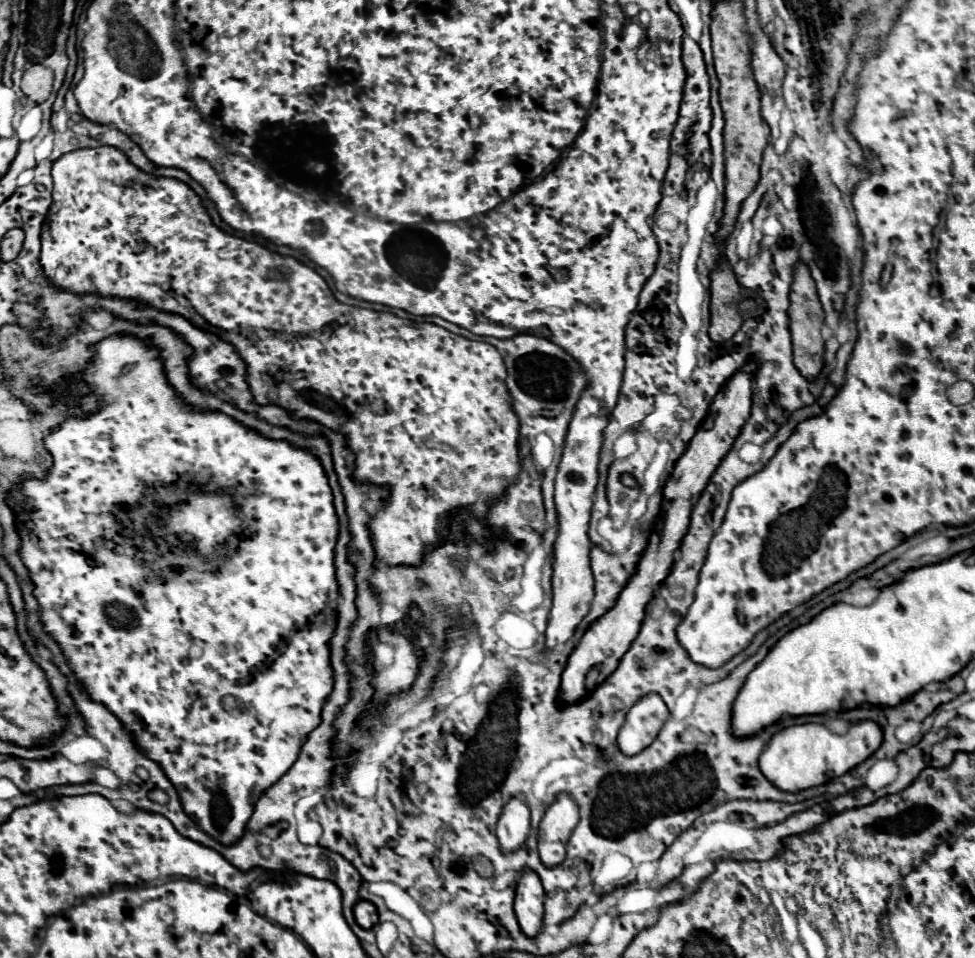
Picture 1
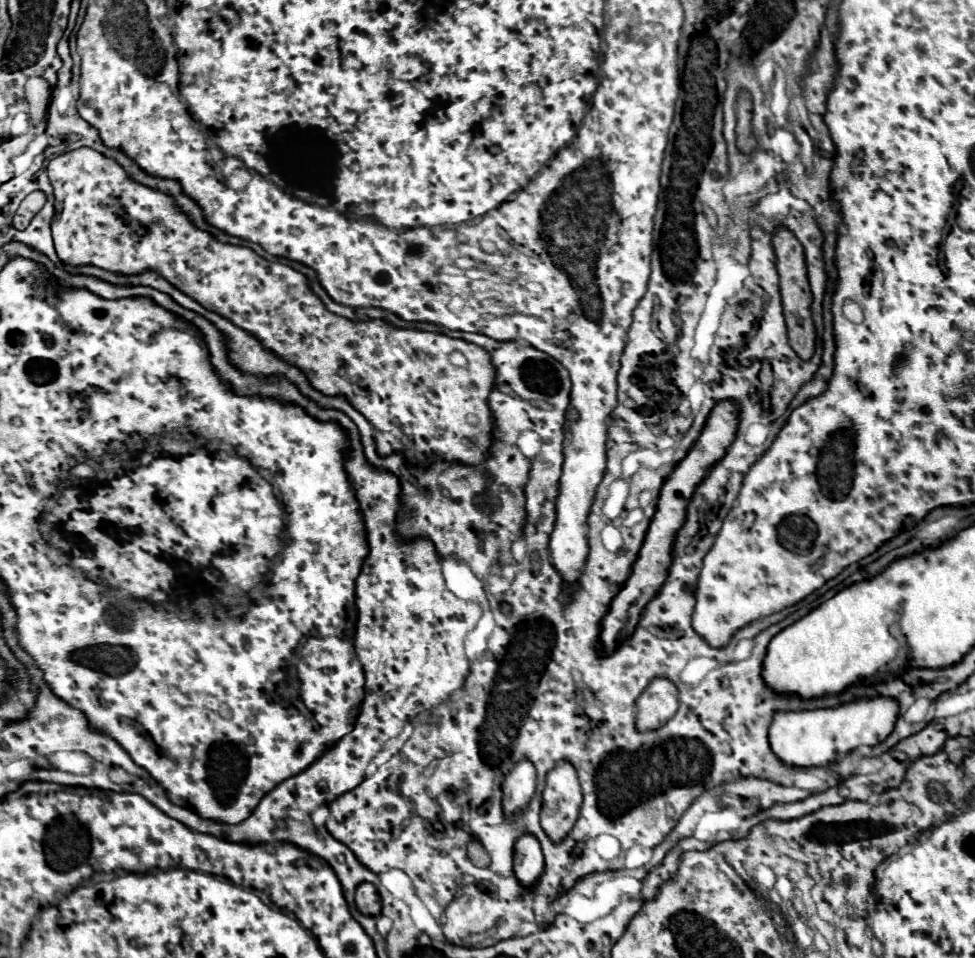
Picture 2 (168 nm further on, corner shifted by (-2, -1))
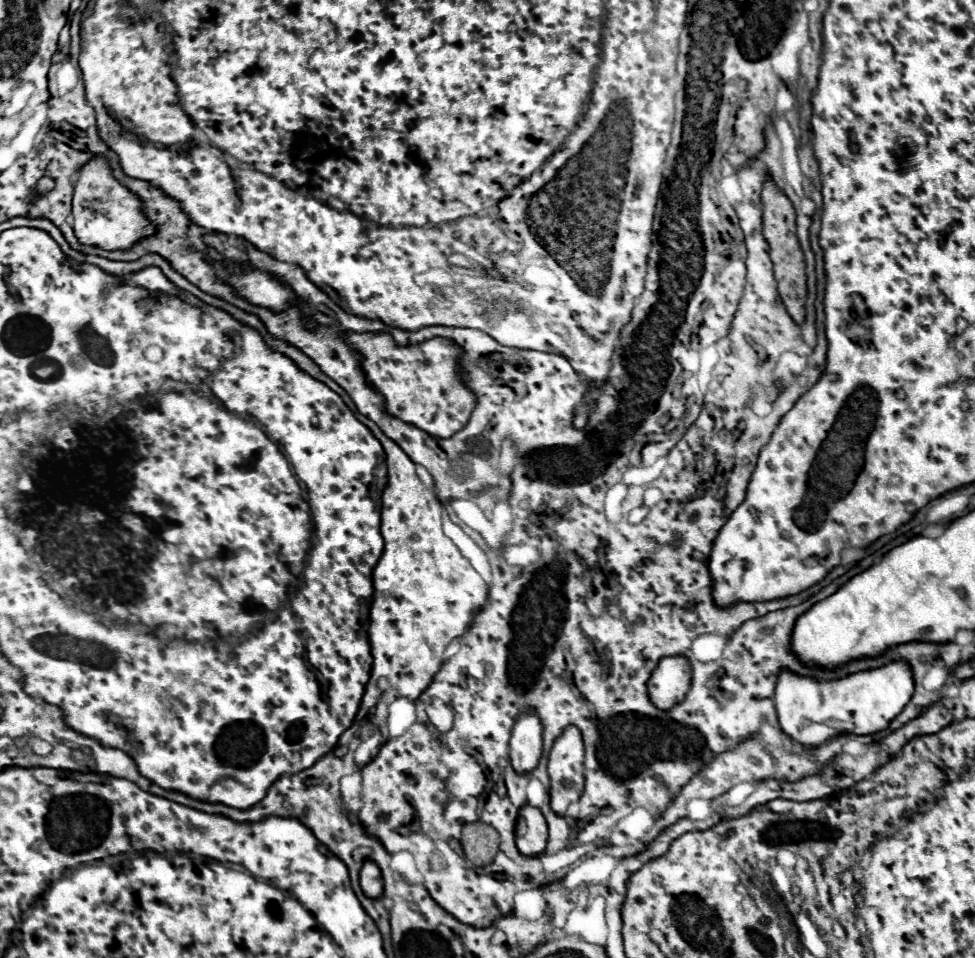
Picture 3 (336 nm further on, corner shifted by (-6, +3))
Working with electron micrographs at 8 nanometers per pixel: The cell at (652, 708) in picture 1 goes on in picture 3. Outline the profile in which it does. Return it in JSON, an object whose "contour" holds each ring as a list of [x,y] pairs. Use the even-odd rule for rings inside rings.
{"contour":[[[666,656],[660,660],[648,680],[650,700],[660,710],[670,710],[674,704],[684,700],[690,688],[692,668],[686,656]]]}

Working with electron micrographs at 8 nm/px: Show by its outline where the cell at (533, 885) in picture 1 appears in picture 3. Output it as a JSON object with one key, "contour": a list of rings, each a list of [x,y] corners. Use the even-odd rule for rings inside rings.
{"contour":[[[524,804],[516,822],[516,846],[526,856],[540,856],[546,848],[548,826],[542,812],[536,806]]]}

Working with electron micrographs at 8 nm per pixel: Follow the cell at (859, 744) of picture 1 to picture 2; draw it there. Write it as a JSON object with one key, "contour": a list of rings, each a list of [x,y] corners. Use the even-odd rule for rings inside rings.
{"contour":[[[888,698],[858,700],[838,708],[778,712],[770,726],[770,748],[774,756],[792,768],[822,768],[838,762],[840,756],[850,754],[856,746],[876,746],[894,730],[898,718],[898,704]]]}

